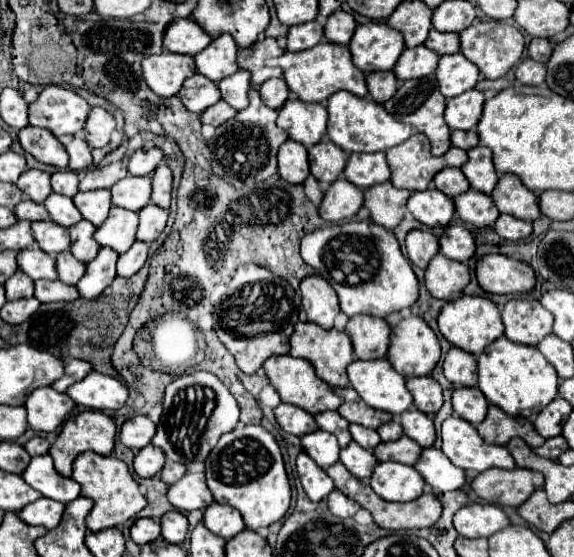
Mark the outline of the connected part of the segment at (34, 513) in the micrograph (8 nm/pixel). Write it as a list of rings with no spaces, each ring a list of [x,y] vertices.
[[[38,498],[36,502],[28,504],[26,508],[22,508],[22,512],[18,514],[26,524],[32,526],[44,526],[44,528],[56,528],[62,520],[64,514],[64,504],[62,502],[54,502],[48,498]]]

